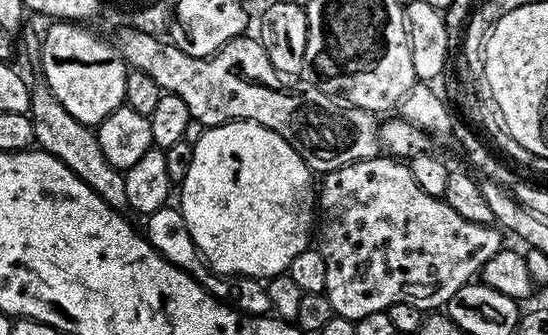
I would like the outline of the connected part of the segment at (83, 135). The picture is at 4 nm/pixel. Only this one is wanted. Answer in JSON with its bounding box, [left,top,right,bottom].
[29,84,128,212]

